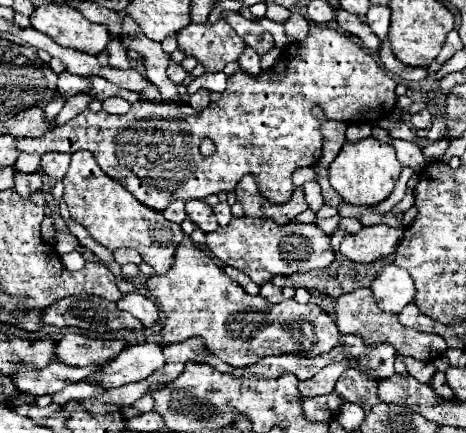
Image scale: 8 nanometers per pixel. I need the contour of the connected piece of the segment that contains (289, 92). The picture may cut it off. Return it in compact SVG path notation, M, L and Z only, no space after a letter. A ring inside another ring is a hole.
M310 24L308 36L302 42L294 42L282 58L260 76L250 76L244 70L228 76L228 88L224 90L218 102L210 102L200 114L182 116L182 106L176 102L150 102L138 100L132 104L128 114L112 116L104 110L94 114L84 110L80 116L68 120L62 126L52 128L42 138L16 138L16 150L28 154L46 154L46 152L76 152L90 150L96 156L98 166L114 180L118 180L126 190L132 192L136 200L154 210L164 210L174 200L202 200L210 194L230 192L236 188L238 180L252 172L260 184L260 192L270 202L284 202L292 196L292 172L300 166L314 166L322 158L322 132L320 124L314 122L310 108L314 104L324 108L326 118L340 120L346 124L360 122L376 122L386 118L396 108L396 80L386 74L378 62L360 48L350 36L322 24ZM204 138L212 138L216 144L216 152L212 156L204 156L200 152L200 142Z

